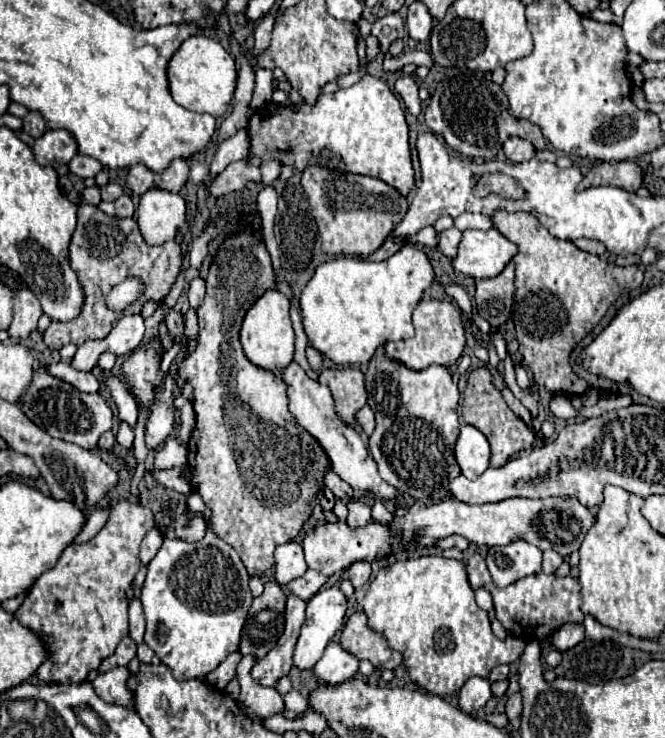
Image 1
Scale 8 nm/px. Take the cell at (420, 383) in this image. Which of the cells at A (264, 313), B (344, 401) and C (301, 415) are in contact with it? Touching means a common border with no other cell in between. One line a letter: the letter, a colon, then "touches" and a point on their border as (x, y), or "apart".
A: apart
B: touches (365, 388)
C: touches (379, 472)

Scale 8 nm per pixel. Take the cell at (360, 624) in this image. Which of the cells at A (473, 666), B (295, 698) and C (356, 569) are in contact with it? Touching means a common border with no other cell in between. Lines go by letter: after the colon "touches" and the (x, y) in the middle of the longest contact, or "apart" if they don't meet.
A: touches (381, 635)
B: apart
C: apart

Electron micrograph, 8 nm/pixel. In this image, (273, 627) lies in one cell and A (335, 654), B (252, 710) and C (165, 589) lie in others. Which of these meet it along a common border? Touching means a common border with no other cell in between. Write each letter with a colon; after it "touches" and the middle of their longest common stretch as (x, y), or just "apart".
A: apart
B: touches (249, 656)
C: touches (244, 624)

